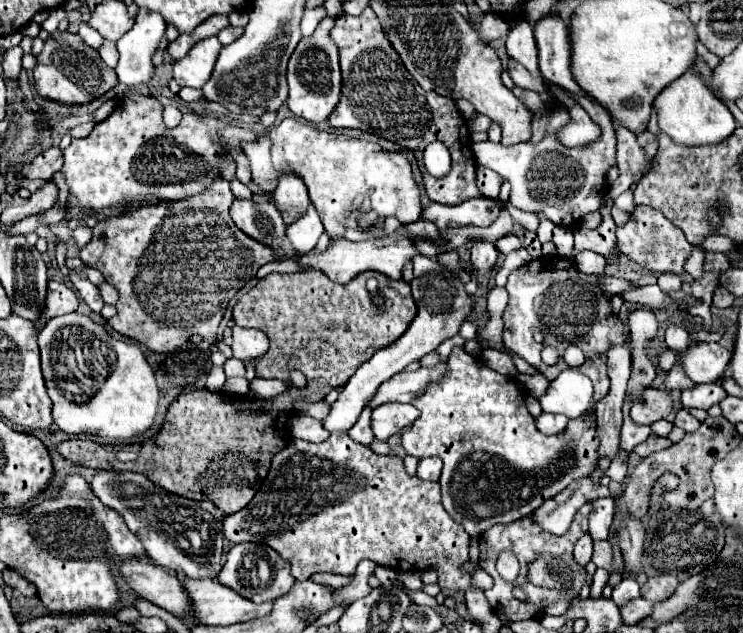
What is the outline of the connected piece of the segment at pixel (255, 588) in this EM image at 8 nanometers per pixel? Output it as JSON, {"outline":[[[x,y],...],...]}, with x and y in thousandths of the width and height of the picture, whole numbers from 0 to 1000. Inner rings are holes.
{"outline":[[[323,856],[307,872],[304,891],[301,891],[293,916],[301,926],[323,935],[323,942],[334,942],[345,954],[382,942],[393,929],[393,923],[398,919],[396,910],[390,907],[390,888],[388,885],[382,885],[361,859],[342,859],[342,856]]]}

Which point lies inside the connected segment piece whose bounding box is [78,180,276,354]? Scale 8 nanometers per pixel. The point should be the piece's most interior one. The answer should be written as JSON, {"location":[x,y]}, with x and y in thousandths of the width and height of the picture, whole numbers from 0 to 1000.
{"location":[237,419]}

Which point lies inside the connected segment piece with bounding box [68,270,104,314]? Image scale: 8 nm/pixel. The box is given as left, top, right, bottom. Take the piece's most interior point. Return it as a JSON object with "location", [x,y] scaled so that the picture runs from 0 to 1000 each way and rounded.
{"location":[121,463]}

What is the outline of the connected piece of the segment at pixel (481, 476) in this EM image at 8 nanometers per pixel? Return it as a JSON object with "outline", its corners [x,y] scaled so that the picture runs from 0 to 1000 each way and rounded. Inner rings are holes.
{"outline":[[[608,550],[603,578],[603,594],[598,594],[592,607],[581,607],[565,632],[555,635],[565,648],[565,657],[541,686],[541,705],[552,720],[590,720],[598,727],[592,752],[595,793],[600,809],[614,818],[633,850],[643,850],[668,828],[686,828],[716,812],[732,787],[748,784],[748,777],[762,771],[764,761],[797,746],[805,695],[802,667],[794,657],[786,657],[786,664],[767,664],[759,689],[732,689],[721,676],[721,660],[708,648],[708,622],[694,600],[670,591],[622,550]]]}

